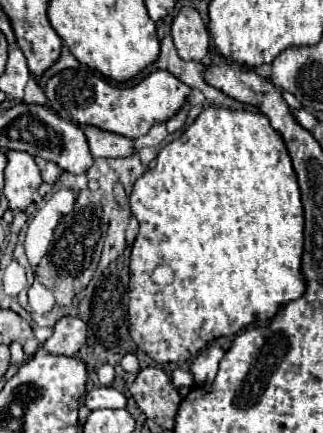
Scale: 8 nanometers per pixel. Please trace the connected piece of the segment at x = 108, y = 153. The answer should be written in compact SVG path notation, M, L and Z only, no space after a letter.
M78 125L78 127L82 127L82 131L86 131L86 139L90 143L90 153L94 157L128 157L134 151L132 139L128 139L128 137L102 131L98 127L86 127L86 125Z

